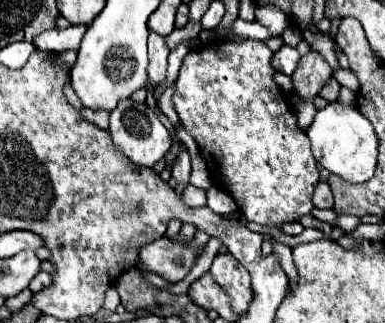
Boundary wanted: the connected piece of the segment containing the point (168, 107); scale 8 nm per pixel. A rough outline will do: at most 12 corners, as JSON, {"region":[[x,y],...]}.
{"region":[[170,83],[160,95],[158,107],[170,119],[178,125],[178,115],[172,105],[174,85]]}

